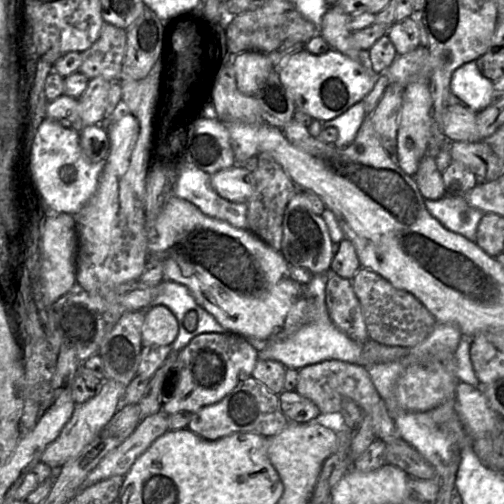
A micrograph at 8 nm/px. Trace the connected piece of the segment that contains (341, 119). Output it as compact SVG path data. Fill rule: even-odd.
M361 100L353 104L341 115L331 120L322 120L321 132L328 127L336 128L338 137L333 145L337 148L346 147L354 140L365 115L364 101Z

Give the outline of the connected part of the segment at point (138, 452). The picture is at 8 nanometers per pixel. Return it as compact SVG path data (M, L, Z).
M163 410L142 419L136 430L110 452L88 475L82 488L114 476L125 476L136 460L162 435L169 431L169 415Z

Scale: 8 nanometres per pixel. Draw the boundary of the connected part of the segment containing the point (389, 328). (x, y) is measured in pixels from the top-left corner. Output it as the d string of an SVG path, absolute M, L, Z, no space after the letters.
M361 268L351 279L360 303L370 340L387 346L411 348L422 342L437 323L433 315L412 294L399 290L377 273Z

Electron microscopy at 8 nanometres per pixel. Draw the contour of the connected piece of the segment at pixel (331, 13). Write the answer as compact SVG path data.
M338 5L329 7L322 18L318 34L323 37L330 48L363 62L367 67L372 67L368 50L360 50L352 46L352 32L346 26L348 15Z

